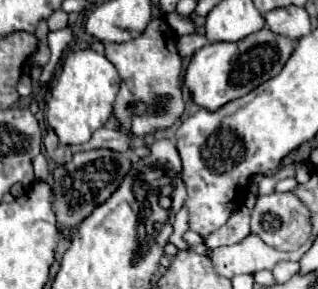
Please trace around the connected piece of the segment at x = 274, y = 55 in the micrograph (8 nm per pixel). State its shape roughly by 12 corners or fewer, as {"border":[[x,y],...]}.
{"border":[[269,31],[209,43],[185,73],[215,111],[275,77],[295,39]]}

